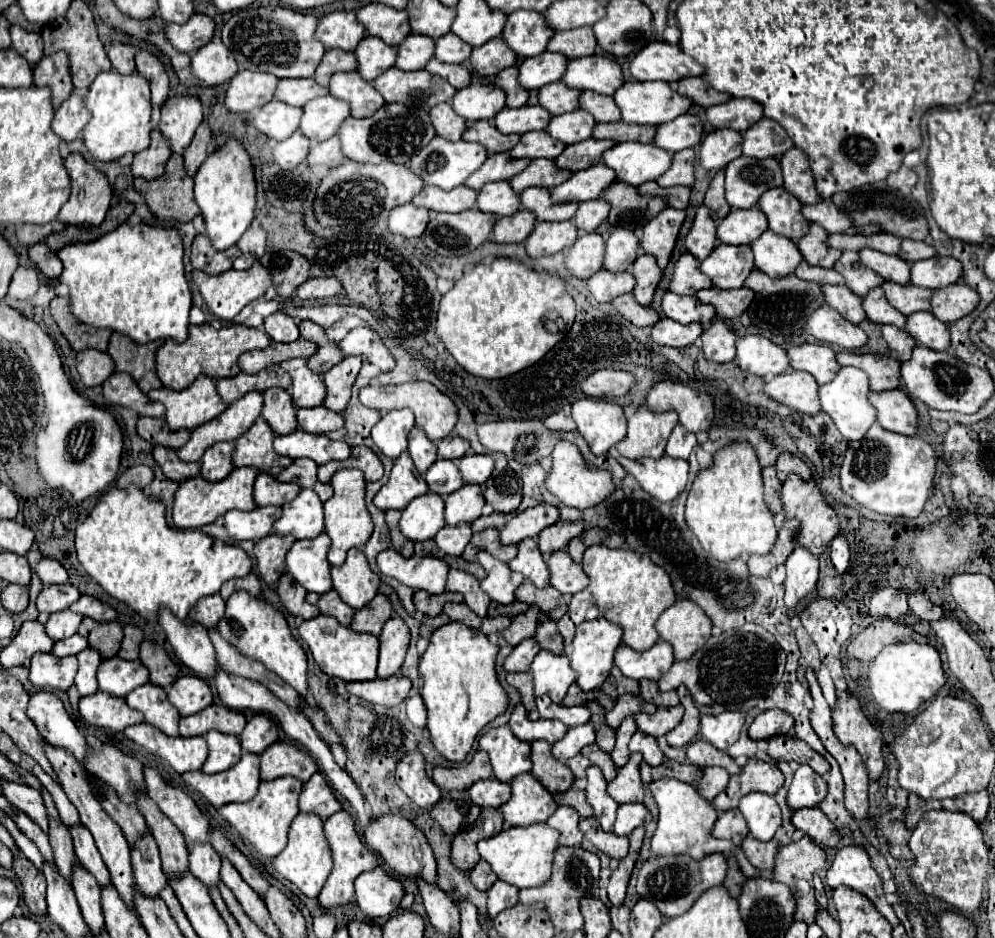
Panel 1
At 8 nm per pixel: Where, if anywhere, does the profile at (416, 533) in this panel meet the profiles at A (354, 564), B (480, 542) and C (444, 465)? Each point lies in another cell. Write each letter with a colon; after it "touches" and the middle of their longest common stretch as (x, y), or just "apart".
A: apart
B: apart
C: touches (437, 494)

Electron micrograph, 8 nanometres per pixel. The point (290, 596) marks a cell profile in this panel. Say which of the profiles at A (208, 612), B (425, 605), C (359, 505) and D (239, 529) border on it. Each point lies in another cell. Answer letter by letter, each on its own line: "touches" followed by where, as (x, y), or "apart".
A: apart
B: apart
C: apart
D: apart

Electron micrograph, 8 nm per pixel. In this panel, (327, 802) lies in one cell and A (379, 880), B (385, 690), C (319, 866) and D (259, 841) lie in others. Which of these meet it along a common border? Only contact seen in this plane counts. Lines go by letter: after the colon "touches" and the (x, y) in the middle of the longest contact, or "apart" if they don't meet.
A: apart
B: apart
C: touches (314, 814)
D: touches (298, 798)

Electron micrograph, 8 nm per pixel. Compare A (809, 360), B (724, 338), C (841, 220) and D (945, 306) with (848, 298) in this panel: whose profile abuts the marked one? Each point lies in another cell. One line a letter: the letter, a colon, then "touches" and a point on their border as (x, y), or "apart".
A: apart
B: apart
C: apart
D: apart

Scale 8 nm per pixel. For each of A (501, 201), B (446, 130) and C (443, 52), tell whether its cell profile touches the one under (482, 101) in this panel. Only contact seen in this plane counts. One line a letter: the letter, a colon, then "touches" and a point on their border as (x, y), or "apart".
A: apart
B: touches (457, 113)
C: apart

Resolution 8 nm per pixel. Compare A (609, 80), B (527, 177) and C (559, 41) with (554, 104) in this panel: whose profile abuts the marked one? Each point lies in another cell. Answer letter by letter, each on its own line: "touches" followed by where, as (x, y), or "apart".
A: touches (570, 86)
B: apart
C: apart

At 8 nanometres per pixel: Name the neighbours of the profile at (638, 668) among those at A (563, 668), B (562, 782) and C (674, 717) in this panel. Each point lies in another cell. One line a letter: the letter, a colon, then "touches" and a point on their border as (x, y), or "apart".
A: apart
B: apart
C: apart

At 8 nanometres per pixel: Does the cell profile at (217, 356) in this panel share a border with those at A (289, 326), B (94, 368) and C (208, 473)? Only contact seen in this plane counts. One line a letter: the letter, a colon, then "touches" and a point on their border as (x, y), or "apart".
A: touches (268, 334)
B: apart
C: apart

